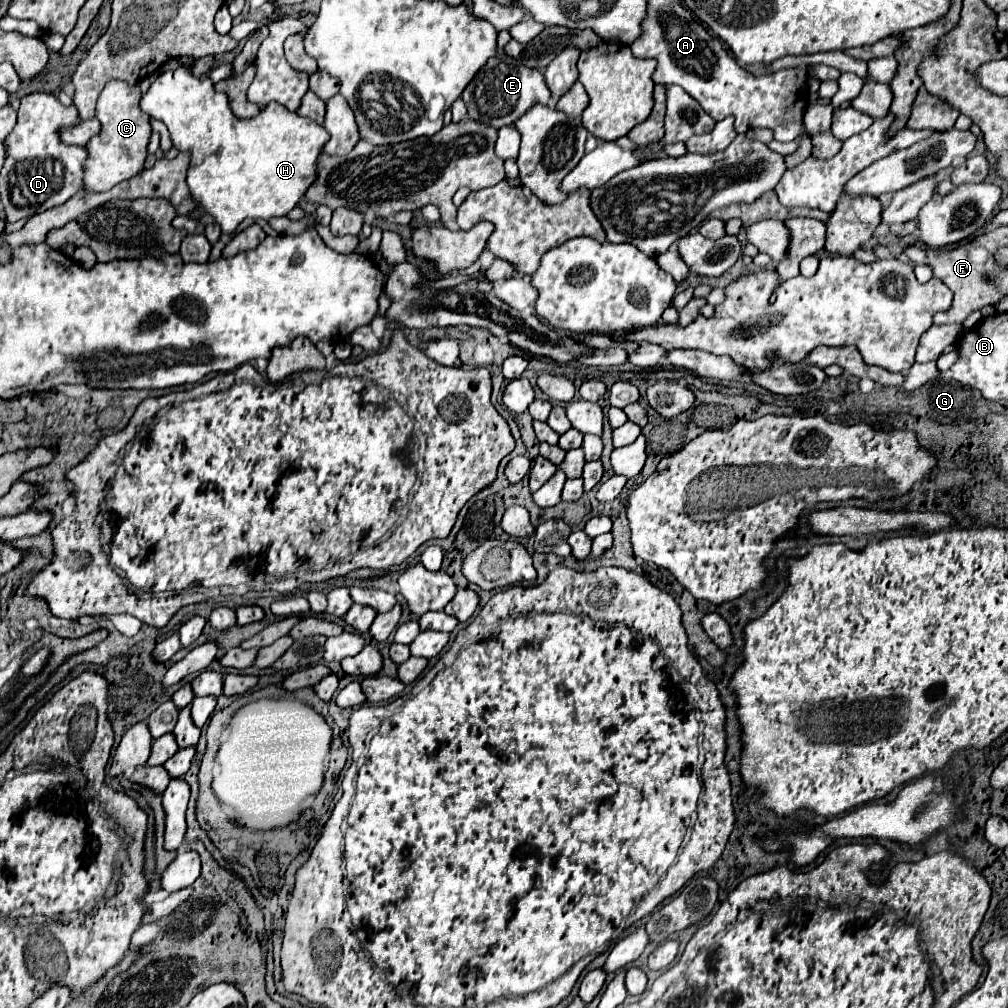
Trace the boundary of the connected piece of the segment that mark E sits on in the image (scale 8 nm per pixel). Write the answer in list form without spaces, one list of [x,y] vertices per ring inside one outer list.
[[[501,54],[489,60],[489,64],[481,68],[481,72],[477,72],[477,76],[469,84],[469,88],[465,88],[461,98],[467,106],[467,116],[471,120],[501,128],[513,124],[513,120],[523,116],[531,106],[547,104],[549,88],[545,86],[545,78],[537,68],[525,68],[523,64],[517,64],[517,60]]]

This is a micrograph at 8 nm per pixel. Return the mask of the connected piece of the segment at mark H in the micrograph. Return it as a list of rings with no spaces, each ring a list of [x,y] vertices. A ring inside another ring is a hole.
[[[185,68],[159,74],[157,80],[149,86],[147,94],[141,98],[141,110],[167,126],[171,142],[179,152],[189,150],[191,162],[187,172],[187,186],[193,196],[193,202],[201,212],[213,216],[213,220],[227,234],[233,234],[239,222],[243,222],[245,218],[269,220],[275,216],[289,214],[297,206],[301,196],[307,192],[309,184],[313,184],[317,174],[317,154],[329,138],[323,126],[295,112],[289,112],[279,102],[267,104],[253,118],[237,118],[229,106],[227,94],[215,92],[213,82],[207,76],[197,78]]]

